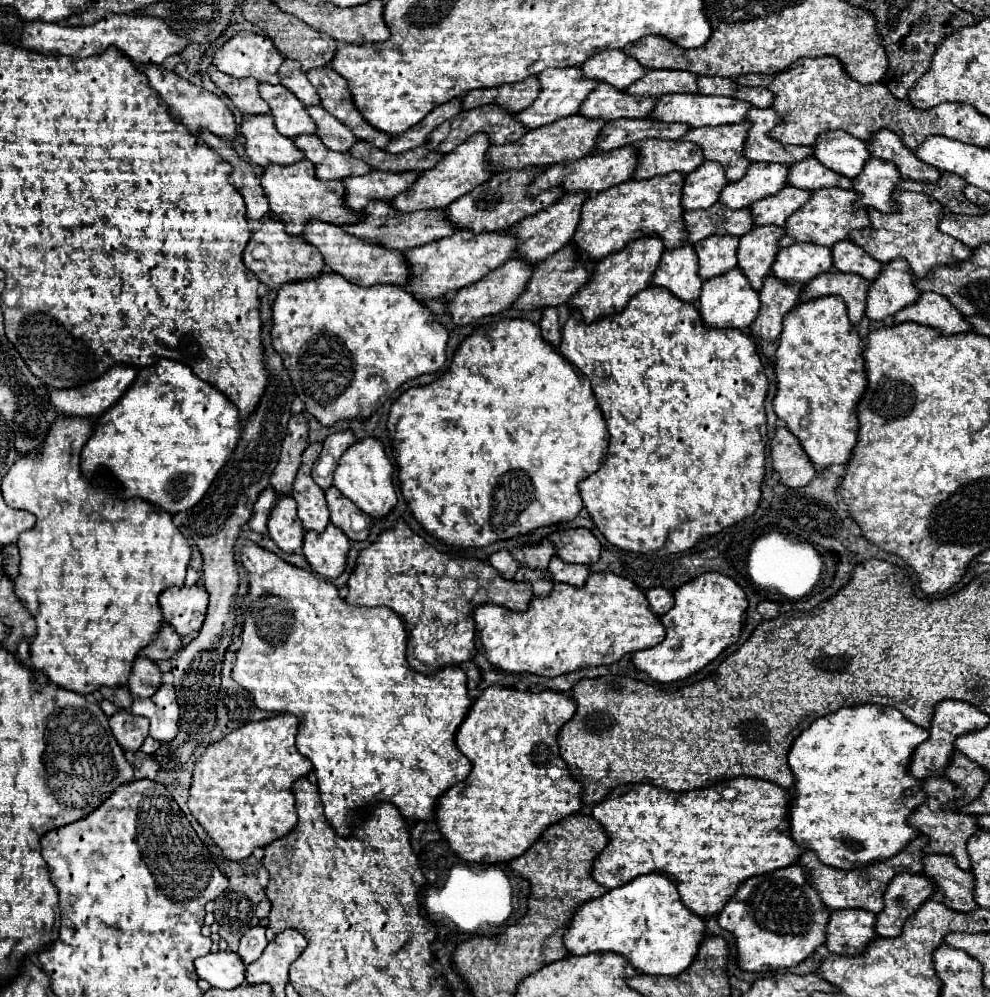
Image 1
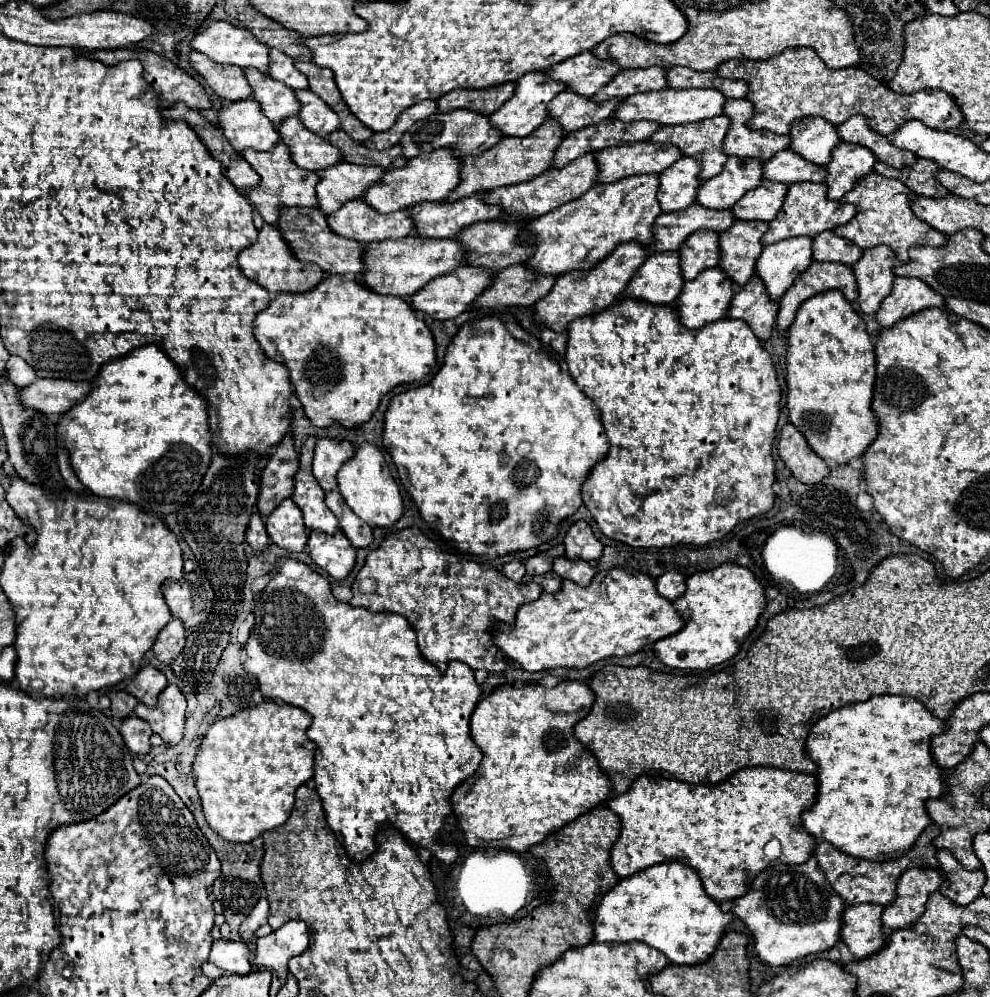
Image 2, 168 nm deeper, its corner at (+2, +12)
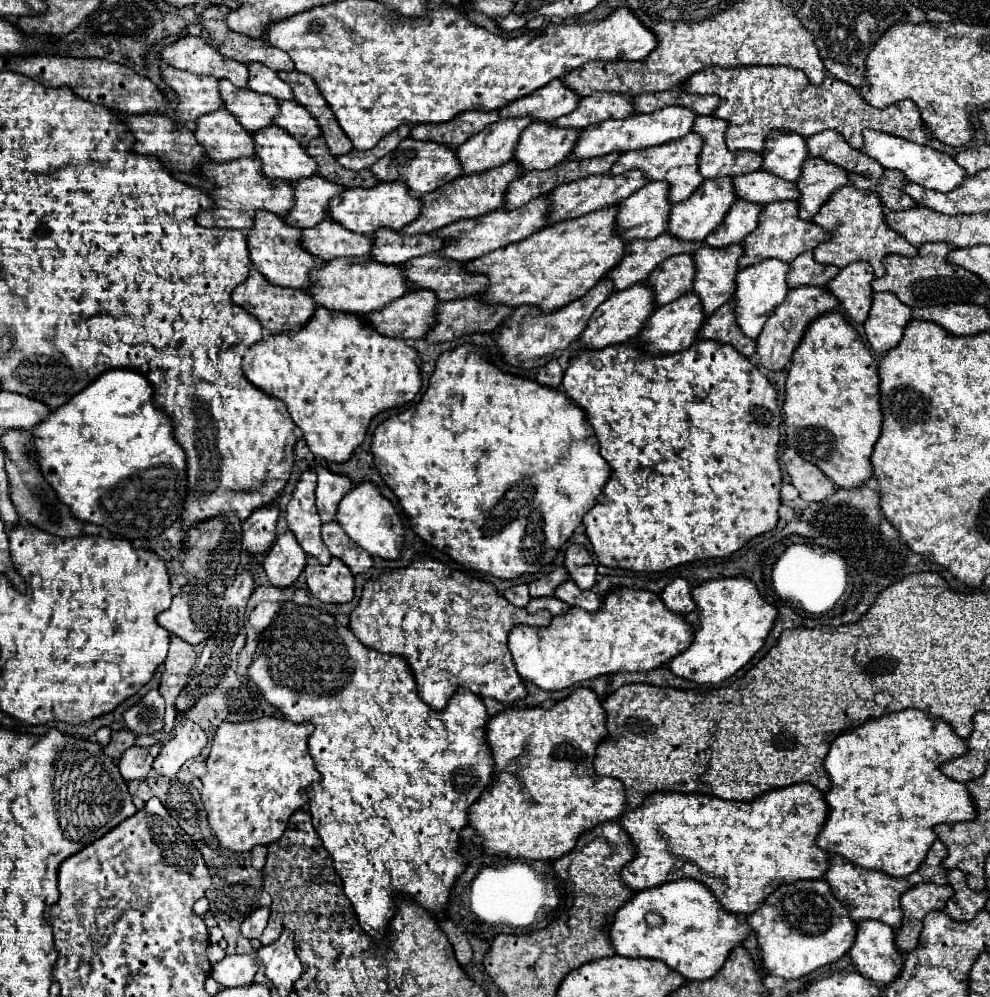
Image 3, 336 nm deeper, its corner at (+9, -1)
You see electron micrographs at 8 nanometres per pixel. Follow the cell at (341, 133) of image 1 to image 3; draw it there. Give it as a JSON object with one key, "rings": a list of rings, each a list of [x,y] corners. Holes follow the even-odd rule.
{"rings":[[[278,101],[280,113],[274,117],[274,125],[286,129],[302,147],[314,137],[320,135],[320,127],[304,107],[300,107],[296,101]]]}

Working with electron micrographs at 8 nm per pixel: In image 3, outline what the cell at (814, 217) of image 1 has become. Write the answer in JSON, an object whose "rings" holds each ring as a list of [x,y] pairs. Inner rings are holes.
{"rings":[[[794,201],[768,203],[768,207],[762,207],[756,231],[752,231],[742,243],[744,255],[740,257],[738,267],[744,269],[744,267],[764,261],[764,259],[780,259],[784,263],[792,263],[804,251],[812,251],[820,243],[828,241],[828,237],[830,235],[826,231],[822,231],[822,227],[814,225],[812,221],[802,221],[798,217],[798,205]]]}

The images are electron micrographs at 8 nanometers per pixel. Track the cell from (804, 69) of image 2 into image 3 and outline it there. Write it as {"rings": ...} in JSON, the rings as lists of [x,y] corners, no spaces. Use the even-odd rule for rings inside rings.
{"rings":[[[706,67],[690,75],[682,83],[682,89],[688,93],[714,93],[720,97],[720,105],[712,115],[728,123],[726,145],[730,151],[760,153],[764,149],[766,135],[772,129],[792,131],[804,137],[832,129],[838,131],[852,149],[862,149],[862,129],[884,131],[920,145],[932,139],[932,135],[924,129],[916,103],[906,99],[884,109],[876,109],[868,105],[852,85],[826,77],[822,85],[814,87],[802,71],[792,67]]]}

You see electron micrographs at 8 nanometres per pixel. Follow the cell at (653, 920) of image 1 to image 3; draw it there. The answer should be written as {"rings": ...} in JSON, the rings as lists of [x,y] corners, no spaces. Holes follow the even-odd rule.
{"rings":[[[680,879],[634,893],[634,897],[616,911],[610,937],[616,953],[622,957],[660,959],[688,981],[704,981],[720,971],[728,953],[740,945],[750,931],[746,917],[728,913],[704,883]],[[648,913],[658,913],[664,923],[650,927],[646,923]]]}

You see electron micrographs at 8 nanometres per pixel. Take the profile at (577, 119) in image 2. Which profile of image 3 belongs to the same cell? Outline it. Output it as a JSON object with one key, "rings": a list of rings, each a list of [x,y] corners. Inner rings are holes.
{"rings":[[[530,123],[530,127],[520,135],[512,159],[518,163],[522,173],[550,169],[566,159],[578,135],[580,131],[576,129],[558,129],[548,123]]]}

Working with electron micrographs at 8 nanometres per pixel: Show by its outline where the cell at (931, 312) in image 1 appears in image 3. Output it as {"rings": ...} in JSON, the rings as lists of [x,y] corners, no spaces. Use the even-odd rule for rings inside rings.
{"rings":[[[874,293],[872,309],[868,319],[864,321],[864,331],[870,347],[876,353],[886,353],[894,349],[900,339],[904,327],[912,319],[912,309],[896,299],[892,293]]]}

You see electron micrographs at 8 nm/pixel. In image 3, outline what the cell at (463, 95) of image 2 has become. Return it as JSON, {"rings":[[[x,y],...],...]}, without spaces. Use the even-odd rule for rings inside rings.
{"rings":[[[468,111],[458,115],[456,119],[448,123],[438,123],[438,125],[414,125],[410,129],[412,139],[420,141],[434,141],[446,147],[458,147],[464,141],[468,141],[472,135],[480,133],[484,127],[492,125],[498,121],[498,111]]]}

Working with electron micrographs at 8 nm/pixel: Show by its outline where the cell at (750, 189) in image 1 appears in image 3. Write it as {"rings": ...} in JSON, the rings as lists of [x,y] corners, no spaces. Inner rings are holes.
{"rings":[[[720,177],[720,179],[708,179],[704,181],[686,201],[672,205],[670,209],[670,221],[666,233],[680,241],[698,241],[702,243],[710,231],[714,231],[724,215],[728,213],[730,205],[734,203],[734,189],[732,189],[732,179],[730,177]]]}

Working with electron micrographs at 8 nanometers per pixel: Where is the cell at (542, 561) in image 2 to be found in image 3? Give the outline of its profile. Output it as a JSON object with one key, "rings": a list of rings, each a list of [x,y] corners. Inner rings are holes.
{"rings":[[[562,567],[562,569],[538,579],[538,581],[530,583],[530,595],[532,597],[552,597],[556,587],[562,585],[564,581],[568,581],[568,571]]]}

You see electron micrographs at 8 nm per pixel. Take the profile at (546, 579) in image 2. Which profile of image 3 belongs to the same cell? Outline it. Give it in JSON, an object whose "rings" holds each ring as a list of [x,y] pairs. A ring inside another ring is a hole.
{"rings":[[[548,597],[548,611],[550,611],[554,617],[556,617],[556,615],[564,615],[568,609],[570,609],[568,603],[564,603],[564,601],[556,599],[556,597]]]}

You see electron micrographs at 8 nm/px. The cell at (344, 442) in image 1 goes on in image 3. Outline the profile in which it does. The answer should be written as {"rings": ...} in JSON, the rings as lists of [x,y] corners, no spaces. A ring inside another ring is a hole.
{"rings":[[[318,467],[318,487],[316,487],[316,507],[322,523],[336,521],[336,507],[344,499],[344,495],[352,489],[350,479],[330,473],[328,469]]]}

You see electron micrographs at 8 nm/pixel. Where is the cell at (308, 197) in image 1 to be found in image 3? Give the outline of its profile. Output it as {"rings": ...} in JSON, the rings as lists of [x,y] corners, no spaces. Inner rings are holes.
{"rings":[[[254,157],[236,159],[228,163],[204,163],[200,175],[214,183],[214,189],[208,191],[214,207],[202,211],[196,221],[202,227],[222,227],[222,229],[240,229],[242,233],[252,227],[252,217],[258,209],[272,211],[276,215],[288,213],[292,207],[292,187],[284,179],[268,179],[260,173],[260,161]]]}

